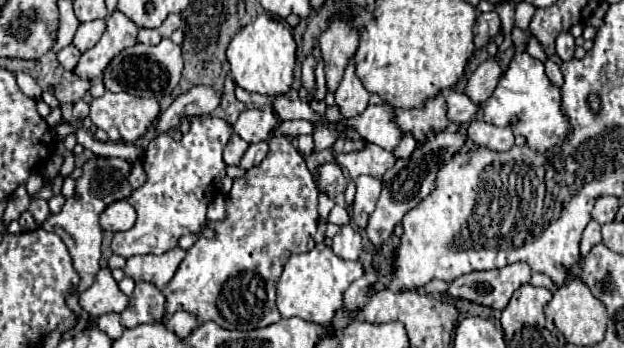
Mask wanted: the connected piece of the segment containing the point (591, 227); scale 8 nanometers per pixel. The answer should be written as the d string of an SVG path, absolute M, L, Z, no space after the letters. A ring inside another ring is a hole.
M591 220L583 232L583 240L581 240L581 256L585 258L591 250L591 246L601 242L601 224L597 224L595 220Z

